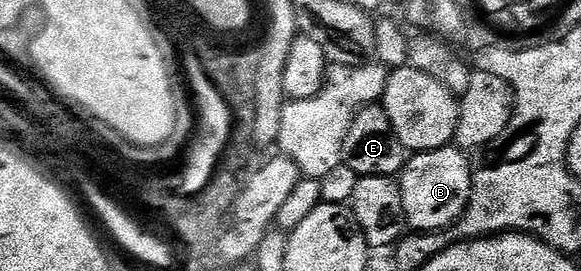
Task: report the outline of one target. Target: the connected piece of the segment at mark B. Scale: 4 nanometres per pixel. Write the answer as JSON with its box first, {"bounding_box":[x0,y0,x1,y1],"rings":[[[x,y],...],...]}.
{"bounding_box":[400,145,472,232],"rings":[[[457,145],[415,153],[400,175],[406,225],[414,232],[448,230],[466,211],[472,192],[472,162]]]}

